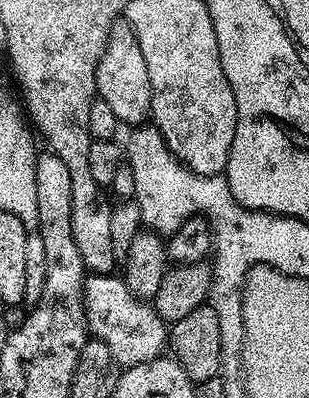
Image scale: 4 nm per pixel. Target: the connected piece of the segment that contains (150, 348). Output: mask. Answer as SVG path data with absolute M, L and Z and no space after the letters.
M112 273L89 274L85 279L85 319L89 325L89 333L96 341L107 344L111 348L111 356L115 356L118 367L128 368L147 364L151 360L162 357L167 350L167 324L144 298L135 297L127 288L124 277L113 278Z

